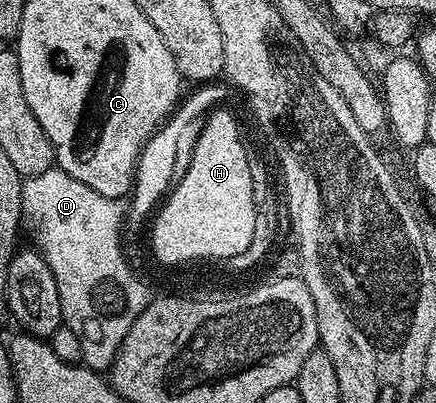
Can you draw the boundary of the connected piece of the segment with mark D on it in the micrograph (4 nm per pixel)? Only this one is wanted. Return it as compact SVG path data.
M53 166L45 173L23 179L23 213L35 226L38 250L57 281L63 322L81 340L83 363L93 371L106 372L123 343L123 331L131 327L131 319L135 319L139 307L143 307L143 287L127 275L127 267L123 267L123 259L119 259L119 251L115 251L121 239L119 226L123 215L125 219L124 200L101 197L101 193L89 189L89 185L81 185L81 181Z

